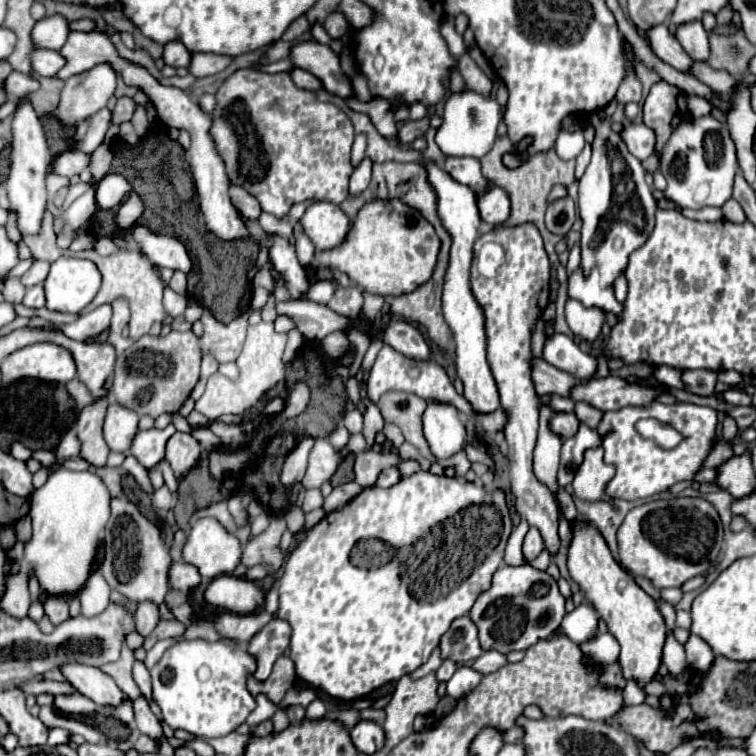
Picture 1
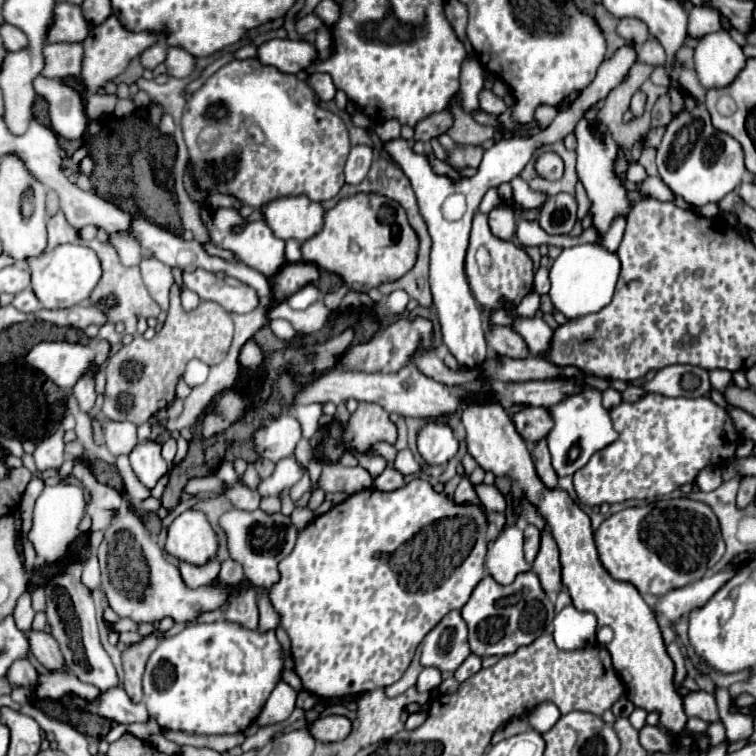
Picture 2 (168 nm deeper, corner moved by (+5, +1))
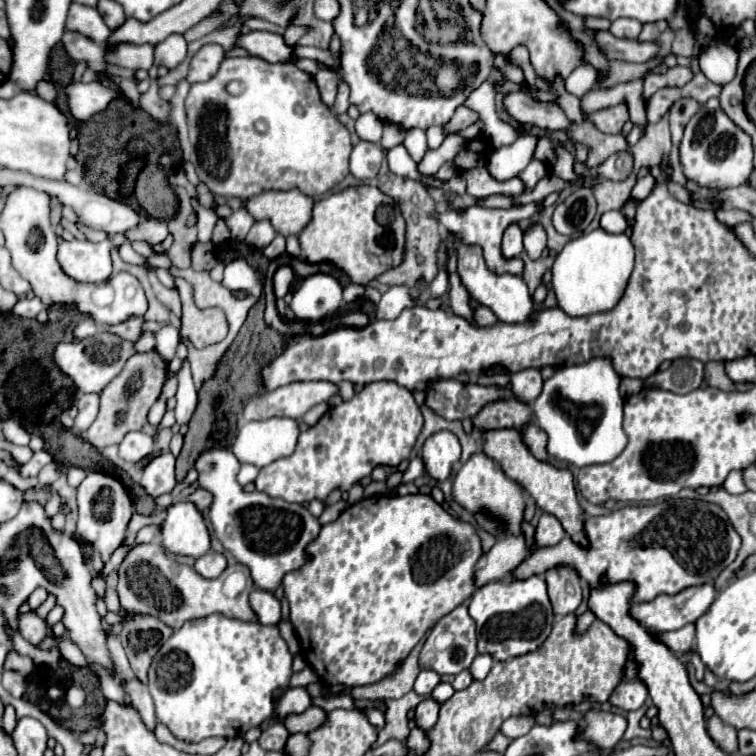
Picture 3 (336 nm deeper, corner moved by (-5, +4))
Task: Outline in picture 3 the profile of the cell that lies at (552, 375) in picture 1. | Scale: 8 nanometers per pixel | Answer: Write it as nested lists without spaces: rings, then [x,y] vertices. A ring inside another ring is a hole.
[[[478,307],[476,313],[474,313],[474,319],[476,319],[476,323],[478,323],[480,327],[492,327],[492,325],[498,323],[498,317],[496,317],[496,315],[492,313],[492,309],[488,309],[488,307]]]

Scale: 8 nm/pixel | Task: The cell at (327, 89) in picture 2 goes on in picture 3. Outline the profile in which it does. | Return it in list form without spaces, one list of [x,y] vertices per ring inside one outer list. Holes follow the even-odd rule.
[[[342,81],[338,85],[338,95],[336,95],[336,101],[334,101],[334,109],[336,113],[346,113],[350,101],[348,101],[348,85]]]

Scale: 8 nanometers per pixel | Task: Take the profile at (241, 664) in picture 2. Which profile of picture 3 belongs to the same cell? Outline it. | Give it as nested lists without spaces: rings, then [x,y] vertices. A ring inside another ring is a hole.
[[[210,615],[184,623],[158,649],[148,689],[156,705],[156,719],[178,739],[242,737],[274,711],[274,691],[286,689],[292,677],[292,653],[276,625],[236,621]]]

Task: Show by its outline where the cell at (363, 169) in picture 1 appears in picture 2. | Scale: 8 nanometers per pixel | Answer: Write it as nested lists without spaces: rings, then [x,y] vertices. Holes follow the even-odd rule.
[[[364,144],[354,146],[350,150],[346,170],[344,170],[348,184],[360,184],[366,178],[372,164],[372,154],[374,154],[372,146],[364,146]]]

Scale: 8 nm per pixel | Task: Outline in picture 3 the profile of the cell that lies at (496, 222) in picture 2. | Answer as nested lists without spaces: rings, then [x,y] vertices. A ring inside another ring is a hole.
[[[518,223],[508,225],[508,229],[504,231],[504,241],[502,241],[502,253],[504,257],[518,257],[522,253],[522,229],[518,227]]]

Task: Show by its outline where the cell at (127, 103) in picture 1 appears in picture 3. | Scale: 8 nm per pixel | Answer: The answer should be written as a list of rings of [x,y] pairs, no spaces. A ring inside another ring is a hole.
[[[66,31],[64,37],[62,37],[62,43],[68,51],[68,55],[78,63],[78,61],[84,61],[88,65],[88,69],[96,71],[96,73],[104,73],[104,75],[110,75],[108,71],[108,65],[106,65],[106,59],[104,59],[104,53],[102,53],[102,47],[94,41],[88,41],[88,37],[80,35],[80,33],[72,33],[72,31]]]

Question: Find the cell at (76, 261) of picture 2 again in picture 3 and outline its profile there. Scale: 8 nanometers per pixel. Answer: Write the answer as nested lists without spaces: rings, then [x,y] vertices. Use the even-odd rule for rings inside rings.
[[[62,241],[58,247],[58,263],[62,271],[78,283],[102,283],[112,273],[110,261],[112,241]]]

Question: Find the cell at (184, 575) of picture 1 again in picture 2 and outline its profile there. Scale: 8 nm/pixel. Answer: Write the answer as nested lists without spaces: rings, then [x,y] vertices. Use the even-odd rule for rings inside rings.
[[[214,558],[210,562],[206,562],[204,566],[196,566],[196,564],[188,564],[188,562],[182,562],[180,564],[180,574],[184,578],[184,582],[190,586],[190,588],[198,588],[198,586],[206,586],[206,584],[212,584],[216,580],[220,572],[220,562]]]

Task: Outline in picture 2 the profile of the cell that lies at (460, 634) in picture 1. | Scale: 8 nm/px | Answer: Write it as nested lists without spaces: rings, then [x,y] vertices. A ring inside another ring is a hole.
[[[460,610],[448,612],[422,640],[420,664],[434,666],[440,672],[454,672],[468,656],[468,628]]]

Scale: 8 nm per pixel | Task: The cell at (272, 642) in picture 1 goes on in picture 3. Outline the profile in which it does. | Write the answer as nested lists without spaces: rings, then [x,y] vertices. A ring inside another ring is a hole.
[[[208,449],[196,459],[198,485],[214,495],[210,507],[210,521],[216,537],[236,561],[250,569],[254,585],[262,591],[274,593],[286,573],[304,565],[306,545],[320,533],[320,521],[302,505],[284,499],[272,499],[260,491],[244,493],[236,481],[240,461],[228,449]]]

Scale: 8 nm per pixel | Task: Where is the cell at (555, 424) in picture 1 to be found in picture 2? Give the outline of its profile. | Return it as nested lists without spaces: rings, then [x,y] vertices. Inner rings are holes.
[[[522,408],[512,414],[512,420],[516,424],[518,434],[530,444],[546,438],[550,428],[554,426],[546,408]]]

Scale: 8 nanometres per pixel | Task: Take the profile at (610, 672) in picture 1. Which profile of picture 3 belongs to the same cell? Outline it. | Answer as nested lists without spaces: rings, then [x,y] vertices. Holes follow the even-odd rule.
[[[634,679],[628,683],[620,683],[616,691],[610,697],[610,703],[624,709],[624,711],[636,711],[640,709],[648,699],[648,689],[644,689],[644,683]]]

